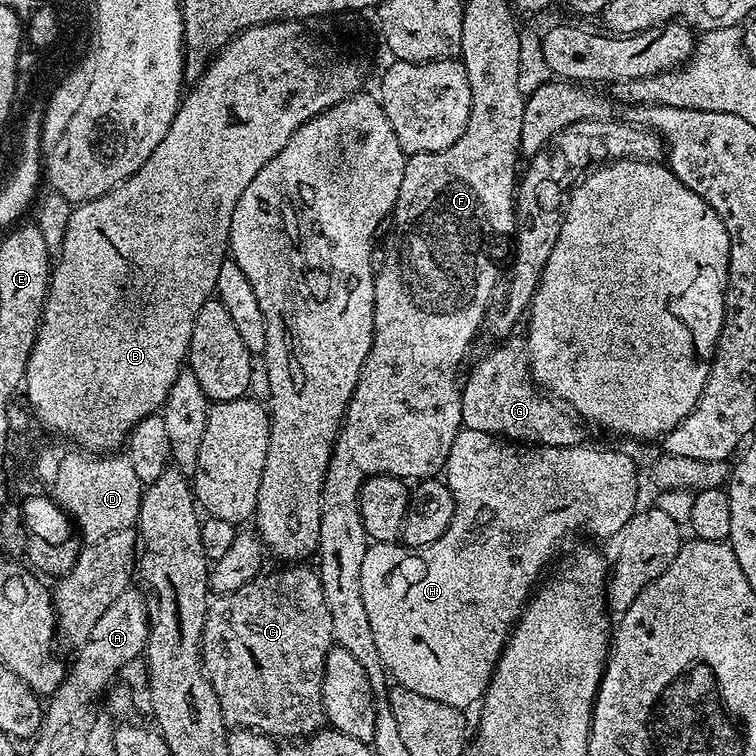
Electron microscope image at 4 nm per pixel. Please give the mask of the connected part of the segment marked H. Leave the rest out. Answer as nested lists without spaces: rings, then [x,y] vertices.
[[[461,427],[448,451],[446,465],[446,483],[448,489],[454,494],[454,518],[450,522],[446,534],[442,534],[442,538],[438,538],[438,542],[418,549],[409,548],[400,542],[394,544],[369,543],[366,558],[362,558],[362,602],[366,602],[366,614],[370,617],[370,630],[374,630],[374,642],[378,646],[378,654],[382,654],[382,662],[389,677],[399,687],[414,690],[414,694],[422,694],[426,698],[434,698],[446,706],[468,710],[473,703],[473,707],[483,697],[484,691],[488,689],[492,671],[496,668],[500,657],[500,651],[503,650],[504,643],[508,640],[508,633],[512,631],[512,625],[519,620],[520,613],[528,603],[528,597],[533,591],[534,585],[541,579],[540,571],[547,566],[548,559],[555,554],[560,539],[567,532],[574,531],[575,528],[593,527],[594,535],[612,536],[612,538],[619,537],[620,533],[624,531],[629,518],[638,511],[638,503],[636,504],[638,470],[636,474],[635,462],[624,452],[611,452],[608,448],[578,447],[525,446],[523,443],[492,435],[491,432]]]

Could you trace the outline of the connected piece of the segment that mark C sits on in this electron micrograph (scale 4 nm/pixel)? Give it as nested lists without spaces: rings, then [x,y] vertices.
[[[280,566],[277,572],[266,573],[267,571],[265,571],[247,582],[241,589],[217,595],[208,605],[208,617],[204,623],[202,641],[204,671],[208,673],[208,680],[214,686],[214,694],[218,694],[218,702],[224,711],[224,719],[229,725],[250,728],[277,738],[300,738],[305,734],[317,731],[325,723],[322,682],[324,681],[324,667],[328,651],[334,646],[330,606],[326,606],[326,594],[322,588],[319,571],[315,567],[304,567],[308,566]]]

